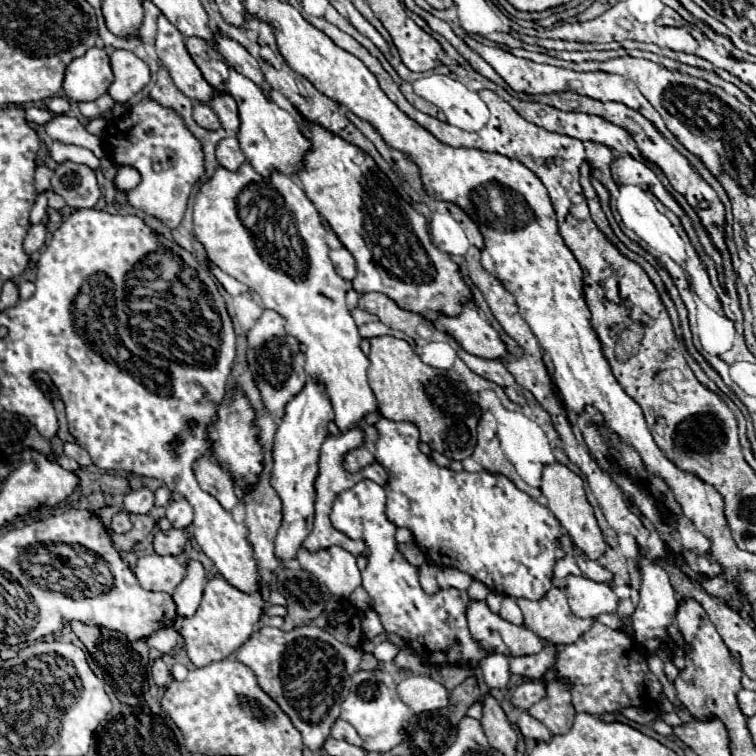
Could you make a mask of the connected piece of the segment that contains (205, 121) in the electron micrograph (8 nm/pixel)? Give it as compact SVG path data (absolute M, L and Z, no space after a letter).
M201 104L201 106L195 106L193 108L193 118L199 126L203 126L205 130L219 130L221 128L221 122L217 118L217 114L207 106L207 104Z

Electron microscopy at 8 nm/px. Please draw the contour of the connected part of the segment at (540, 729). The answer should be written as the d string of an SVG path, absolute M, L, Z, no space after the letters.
M521 714L517 726L519 726L519 730L521 730L525 740L551 742L551 732L541 722L537 722L533 716L529 716L529 714Z

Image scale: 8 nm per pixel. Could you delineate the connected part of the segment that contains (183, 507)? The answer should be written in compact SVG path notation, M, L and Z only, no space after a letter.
M185 498L171 500L167 506L167 518L175 528L187 528L193 522L193 508Z

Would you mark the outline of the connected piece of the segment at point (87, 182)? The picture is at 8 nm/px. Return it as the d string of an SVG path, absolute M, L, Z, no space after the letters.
M57 164L51 176L51 190L61 194L73 208L93 208L101 196L95 174L85 164Z

